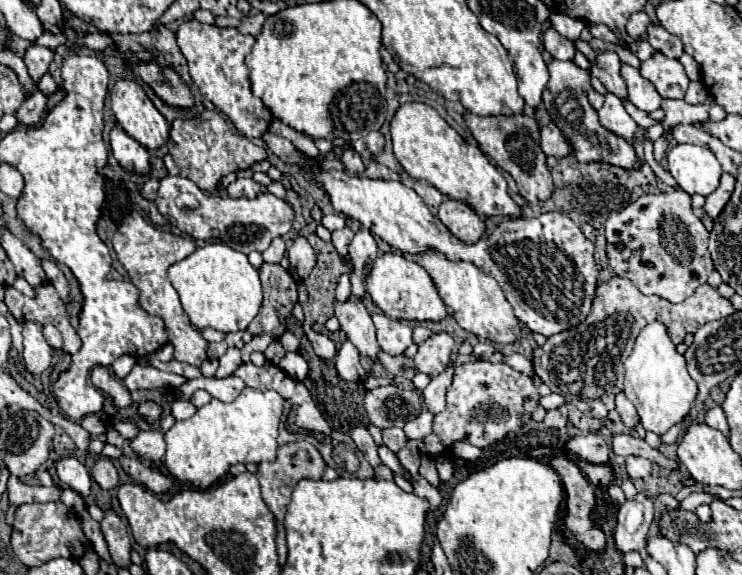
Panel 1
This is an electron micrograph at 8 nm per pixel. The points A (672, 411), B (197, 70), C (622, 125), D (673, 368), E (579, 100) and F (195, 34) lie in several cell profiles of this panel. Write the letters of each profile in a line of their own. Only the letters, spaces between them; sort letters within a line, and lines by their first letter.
A D
B F
C
E

